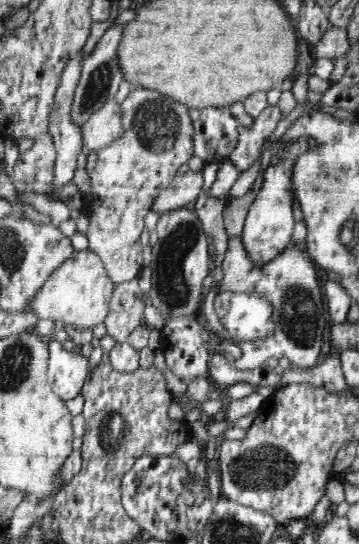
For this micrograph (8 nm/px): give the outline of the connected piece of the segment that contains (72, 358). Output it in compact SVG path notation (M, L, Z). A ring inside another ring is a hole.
M54 338L47 340L50 356L48 361L48 384L50 389L67 402L81 395L87 381L88 360L80 353L65 348Z

